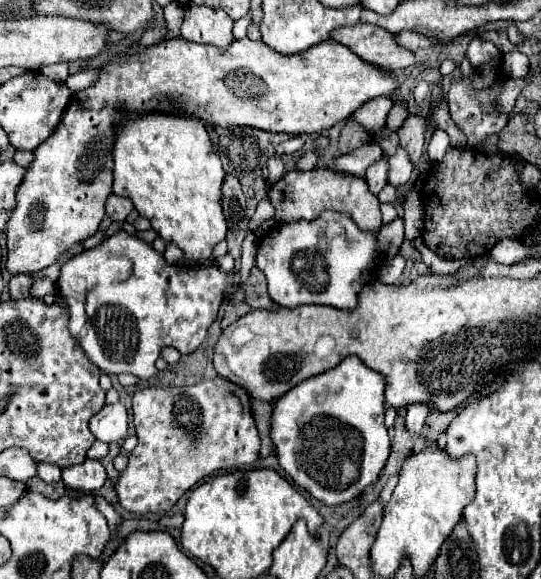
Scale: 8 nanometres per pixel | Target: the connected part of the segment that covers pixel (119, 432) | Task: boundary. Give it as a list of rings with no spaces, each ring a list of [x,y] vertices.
[[[122,403],[104,405],[90,419],[90,431],[98,441],[104,441],[104,443],[116,443],[124,439],[126,429],[128,429],[128,413]]]

